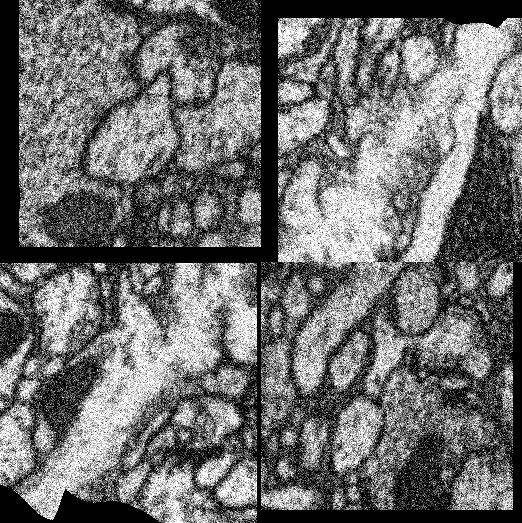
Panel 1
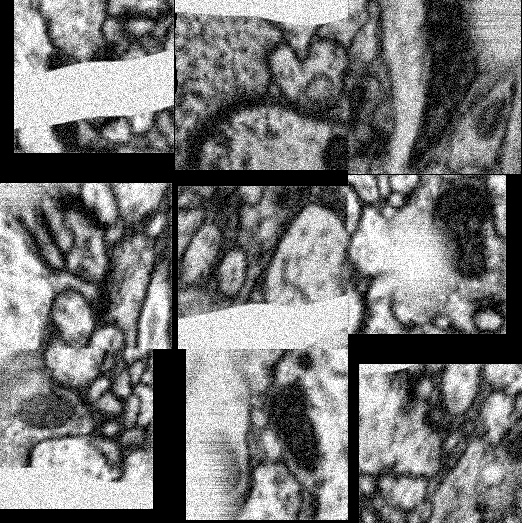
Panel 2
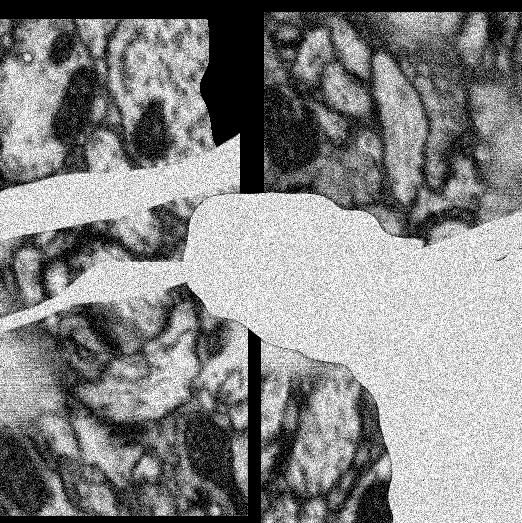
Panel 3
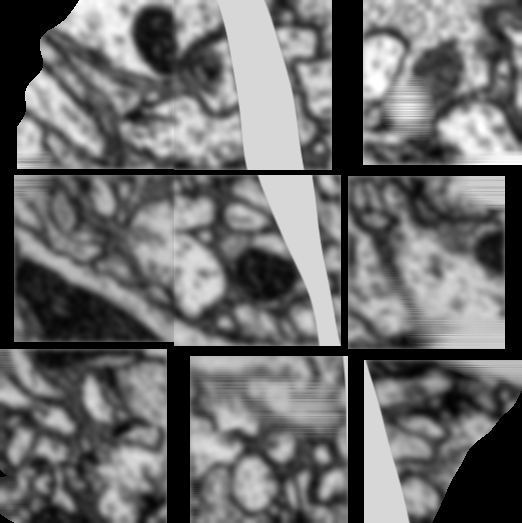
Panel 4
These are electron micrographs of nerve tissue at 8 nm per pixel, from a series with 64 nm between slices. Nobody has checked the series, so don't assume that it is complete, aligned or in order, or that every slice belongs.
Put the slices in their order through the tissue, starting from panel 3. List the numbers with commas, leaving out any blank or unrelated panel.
3, 2, 1, 4

